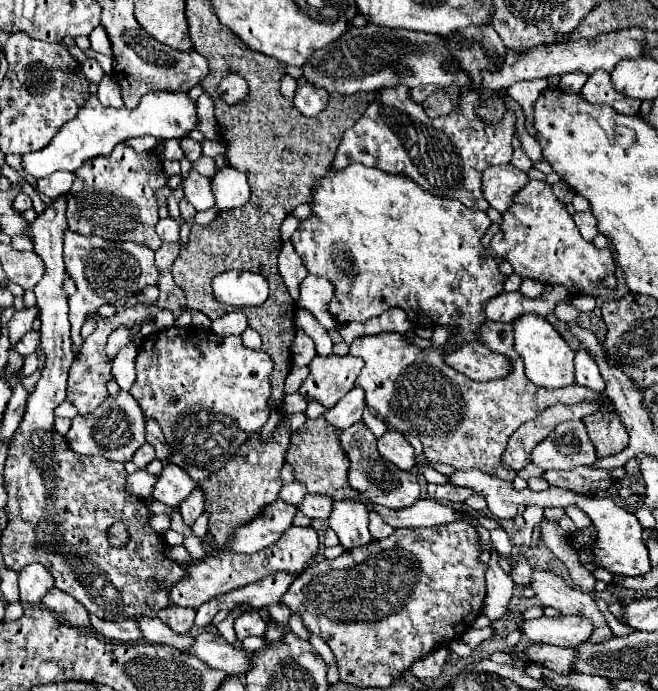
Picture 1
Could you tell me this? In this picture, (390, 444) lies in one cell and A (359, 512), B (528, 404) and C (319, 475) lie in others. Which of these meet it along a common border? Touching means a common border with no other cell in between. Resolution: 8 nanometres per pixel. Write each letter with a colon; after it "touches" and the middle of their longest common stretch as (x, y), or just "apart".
A: apart
B: touches (396, 430)
C: apart

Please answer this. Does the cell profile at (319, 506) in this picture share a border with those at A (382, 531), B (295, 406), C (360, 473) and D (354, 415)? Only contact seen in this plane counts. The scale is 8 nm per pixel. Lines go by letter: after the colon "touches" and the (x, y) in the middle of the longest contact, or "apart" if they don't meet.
A: apart
B: apart
C: apart
D: apart

